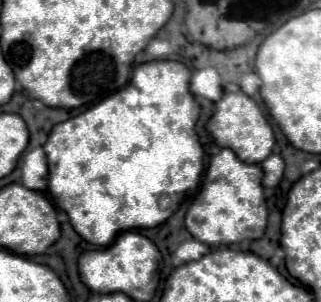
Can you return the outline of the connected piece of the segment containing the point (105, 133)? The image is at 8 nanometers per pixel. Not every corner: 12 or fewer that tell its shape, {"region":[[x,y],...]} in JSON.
{"region":[[180,61],[136,65],[52,127],[48,191],[84,241],[158,227],[198,189]]}

